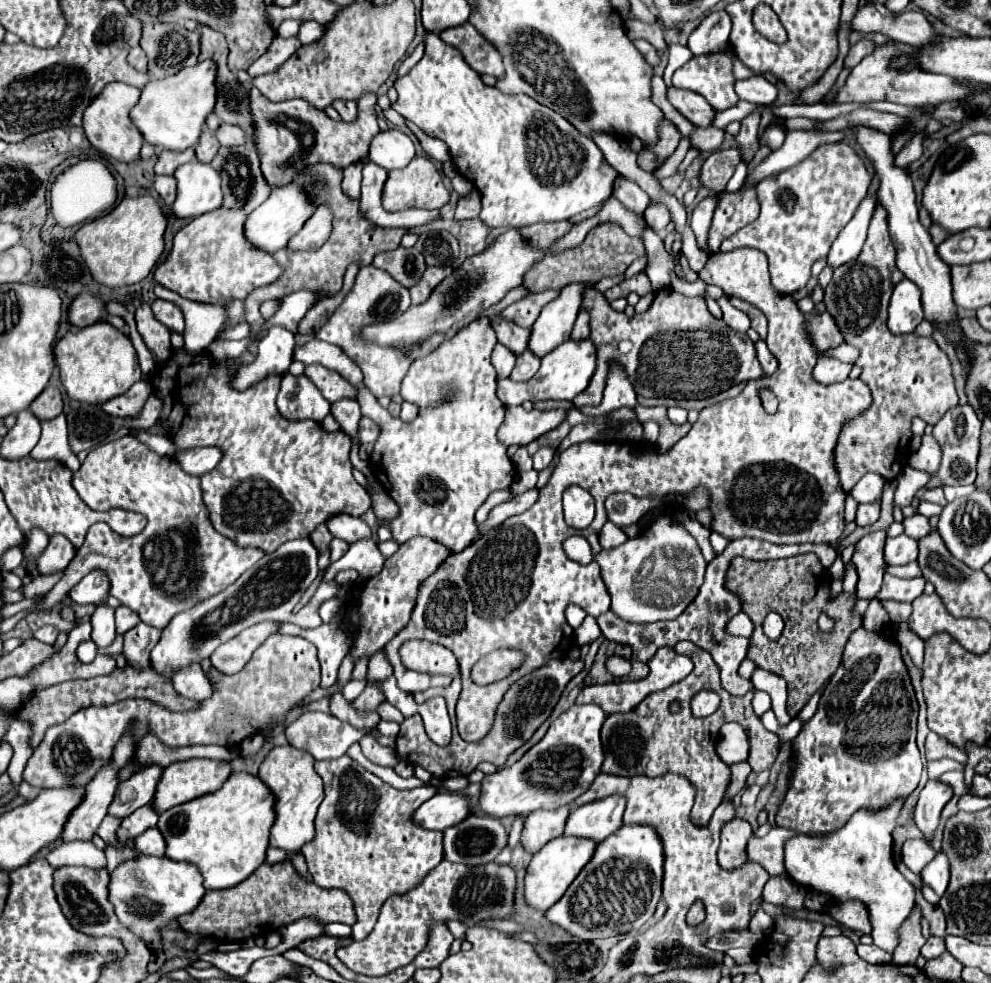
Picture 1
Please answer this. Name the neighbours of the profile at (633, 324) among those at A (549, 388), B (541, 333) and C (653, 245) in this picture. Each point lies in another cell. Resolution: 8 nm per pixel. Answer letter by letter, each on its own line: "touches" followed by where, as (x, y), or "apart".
A: touches (594, 368)
B: touches (581, 298)
C: touches (663, 289)

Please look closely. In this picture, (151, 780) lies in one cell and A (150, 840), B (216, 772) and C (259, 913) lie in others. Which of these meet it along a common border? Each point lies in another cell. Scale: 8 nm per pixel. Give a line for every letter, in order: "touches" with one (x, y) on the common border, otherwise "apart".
A: apart
B: touches (156, 785)
C: apart

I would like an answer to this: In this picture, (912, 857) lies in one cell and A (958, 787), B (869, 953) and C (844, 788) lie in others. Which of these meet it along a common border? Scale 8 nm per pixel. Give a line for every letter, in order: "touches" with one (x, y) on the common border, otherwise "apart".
A: apart
B: apart
C: apart

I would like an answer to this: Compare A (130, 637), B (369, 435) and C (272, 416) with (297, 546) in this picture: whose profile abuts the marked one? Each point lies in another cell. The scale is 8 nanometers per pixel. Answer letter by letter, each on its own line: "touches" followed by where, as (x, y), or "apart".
A: touches (152, 648)
B: apart
C: touches (286, 542)

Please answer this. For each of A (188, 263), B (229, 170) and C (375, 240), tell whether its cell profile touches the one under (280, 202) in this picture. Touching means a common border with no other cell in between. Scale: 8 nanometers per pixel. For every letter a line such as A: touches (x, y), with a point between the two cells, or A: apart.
A: touches (249, 243)
B: touches (261, 203)
C: touches (305, 194)

